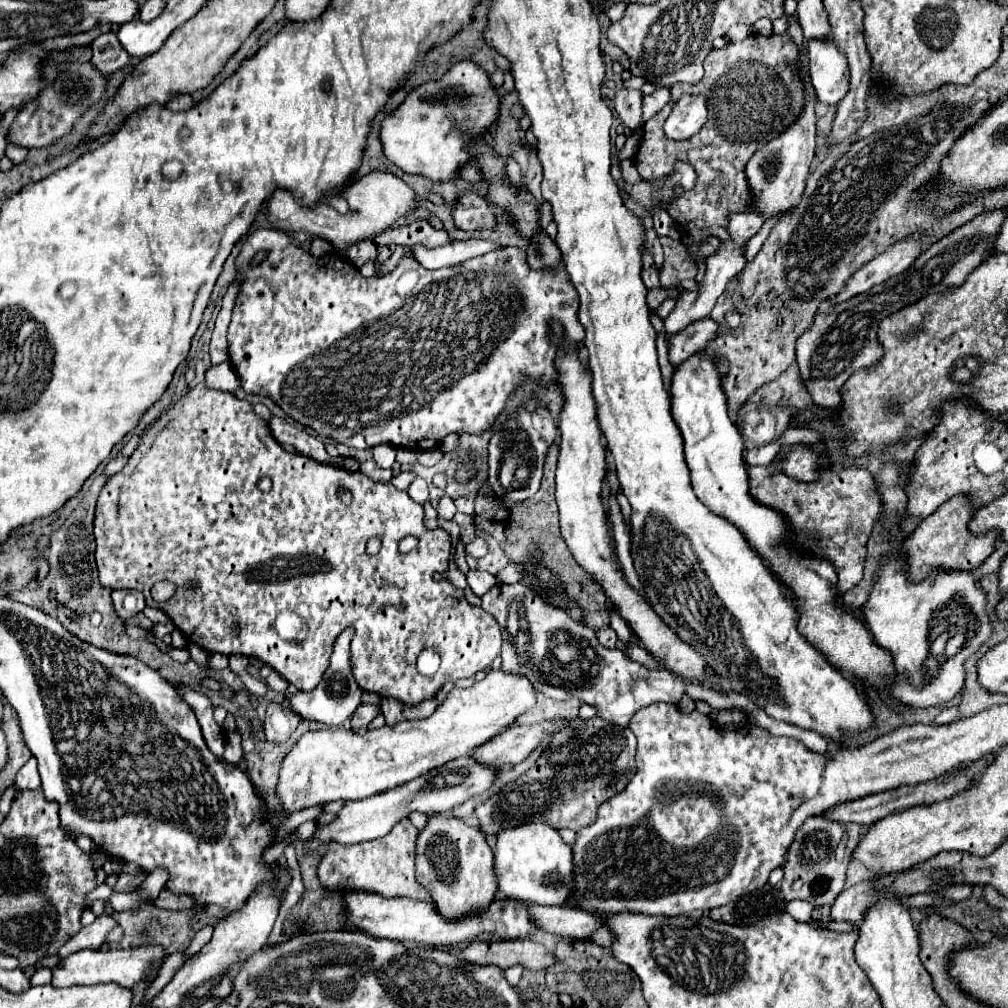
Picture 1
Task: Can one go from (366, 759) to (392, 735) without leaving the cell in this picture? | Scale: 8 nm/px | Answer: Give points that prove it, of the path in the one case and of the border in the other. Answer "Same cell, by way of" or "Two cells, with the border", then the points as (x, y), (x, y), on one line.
Same cell, by way of (370, 751)

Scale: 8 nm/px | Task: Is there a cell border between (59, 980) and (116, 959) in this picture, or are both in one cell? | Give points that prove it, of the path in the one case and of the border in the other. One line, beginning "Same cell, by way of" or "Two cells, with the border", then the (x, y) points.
Same cell, by way of (88, 977)

